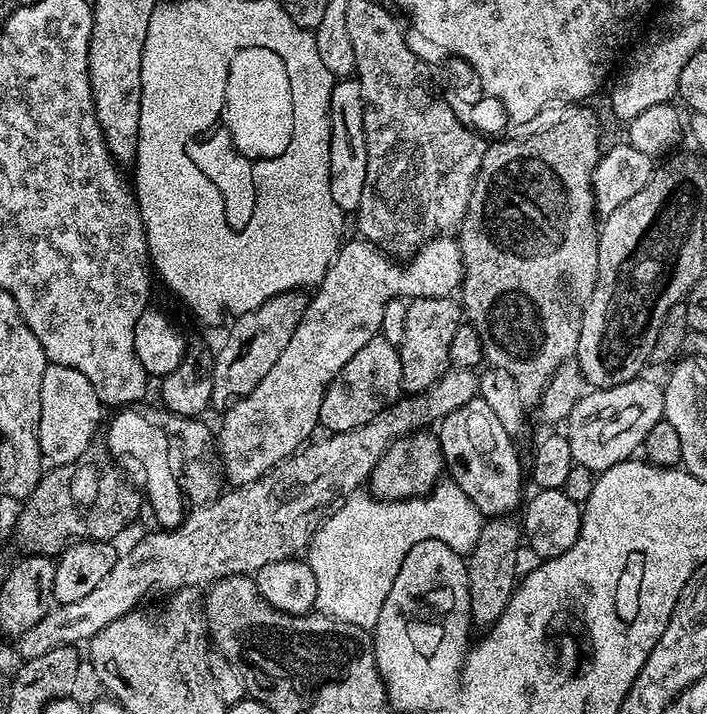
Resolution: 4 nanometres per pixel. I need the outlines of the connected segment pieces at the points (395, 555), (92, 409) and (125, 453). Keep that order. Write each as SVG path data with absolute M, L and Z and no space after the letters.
M442 480L438 483L427 496L412 497L408 500L378 500L372 496L369 491L357 490L349 495L345 501L343 501L341 507L333 509L320 524L318 530L313 533L311 542L306 549L306 561L314 576L316 578L316 590L317 600L315 609L323 616L328 616L332 620L346 622L350 625L356 625L359 628L373 629L378 620L378 614L381 613L382 606L385 605L387 594L390 592L391 586L393 586L394 580L398 576L399 570L405 561L406 556L414 546L424 541L440 541L444 545L450 546L456 553L466 556L476 548L478 536L481 534L483 528L484 515L481 513L477 505L468 497L468 495L462 491L462 489L455 482L448 480Z
M49 364L42 374L42 414L40 415L40 453L49 465L75 464L85 455L88 443L100 424L102 405L94 386L86 382L86 374L70 370L70 366Z
M121 409L109 422L106 430L106 446L109 452L107 455L125 477L145 494L161 529L168 531L185 520L186 499L170 468L168 435L163 425L152 422L136 410L138 409Z

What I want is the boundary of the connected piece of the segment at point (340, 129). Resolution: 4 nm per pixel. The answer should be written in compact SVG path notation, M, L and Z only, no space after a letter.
M352 78L332 85L332 149L330 150L330 198L345 214L355 213L362 202L368 174L368 151L364 133L364 90Z

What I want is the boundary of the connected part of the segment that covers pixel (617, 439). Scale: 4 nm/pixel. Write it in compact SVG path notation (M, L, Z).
M637 378L622 386L598 388L589 391L566 419L566 435L570 454L575 463L586 466L594 473L605 472L610 466L629 459L635 448L647 440L650 430L664 419L664 389L652 380Z

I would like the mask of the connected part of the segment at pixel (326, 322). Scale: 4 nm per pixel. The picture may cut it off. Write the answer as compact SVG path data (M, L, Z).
M363 238L355 239L349 244L339 245L332 265L320 279L315 289L316 294L311 295L308 309L302 314L301 321L290 338L290 344L283 350L278 362L267 371L254 390L233 400L223 413L224 421L220 424L220 432L218 428L218 460L223 465L223 475L229 485L252 483L304 448L309 439L307 436L320 424L322 398L330 382L340 373L342 366L346 366L346 362L350 362L350 358L354 358L354 354L358 354L362 346L366 346L366 342L381 335L380 315L384 312L384 305L393 299L394 293L400 298L452 294L459 284L461 287L465 279L464 253L459 243L455 244L454 241L448 240L452 238L437 238L430 241L405 263L409 263L405 268L399 268L396 265L399 263L382 254L381 249L370 241Z

